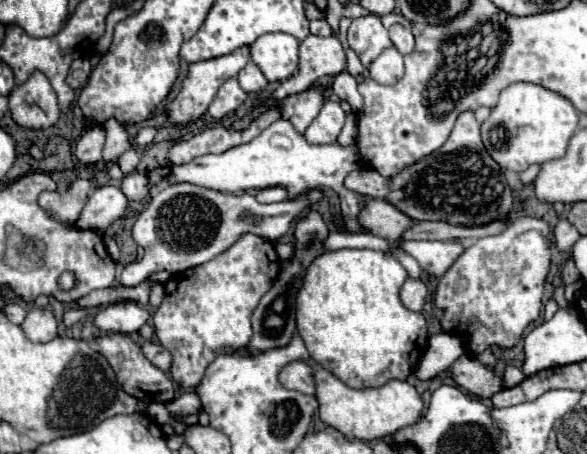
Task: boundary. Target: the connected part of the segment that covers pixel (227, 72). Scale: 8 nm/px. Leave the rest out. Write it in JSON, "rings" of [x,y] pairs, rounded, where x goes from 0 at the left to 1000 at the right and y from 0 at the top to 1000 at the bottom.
{"rings":[[[424,101],[417,106],[404,106],[404,115],[394,115],[390,123],[373,123],[373,128],[359,128],[359,132],[342,132],[332,141],[322,141],[322,159],[315,167],[315,176],[308,181],[308,198],[305,207],[288,225],[284,233],[284,269],[291,273],[319,273],[325,264],[336,264],[339,256],[346,256],[356,238],[356,229],[363,225],[370,194],[387,176],[407,163],[407,154],[421,141],[424,132]]]}

